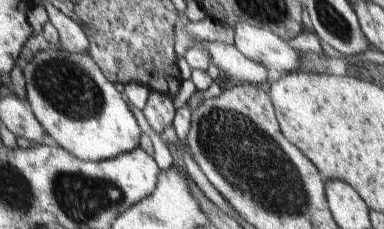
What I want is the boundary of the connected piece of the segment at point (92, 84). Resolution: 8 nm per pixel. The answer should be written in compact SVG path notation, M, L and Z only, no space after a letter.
M64 49L40 52L25 69L27 98L34 115L47 131L49 140L72 152L81 160L102 161L117 158L140 146L140 126L130 110L124 94L116 90L113 82L105 76L97 62L85 53L70 53Z

